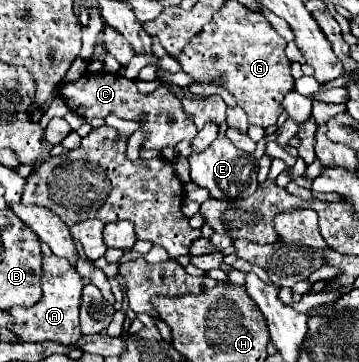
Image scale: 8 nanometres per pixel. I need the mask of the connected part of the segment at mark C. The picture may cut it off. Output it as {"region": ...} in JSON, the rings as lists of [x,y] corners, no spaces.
{"region":[[[98,71],[98,73],[86,73],[82,75],[78,81],[74,83],[60,83],[58,87],[60,97],[64,97],[66,105],[78,115],[78,117],[108,117],[108,115],[116,115],[120,119],[132,119],[138,121],[140,115],[146,115],[146,133],[148,133],[148,141],[146,141],[146,149],[164,149],[164,147],[174,147],[176,143],[188,139],[192,141],[196,137],[196,127],[192,123],[192,115],[188,115],[182,109],[180,99],[166,87],[158,87],[156,91],[152,91],[150,95],[142,95],[136,89],[136,83],[126,79],[120,73],[106,73],[106,71]]]}

